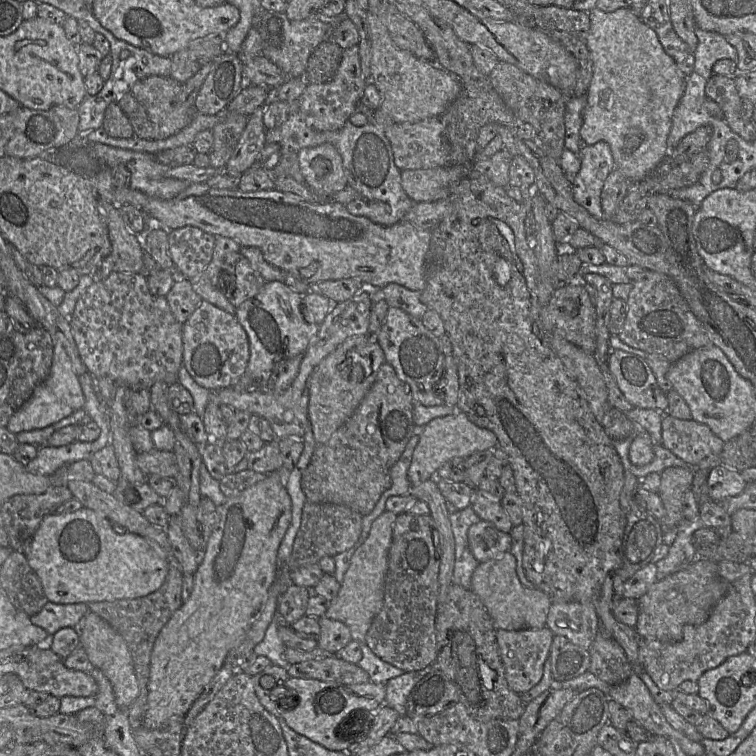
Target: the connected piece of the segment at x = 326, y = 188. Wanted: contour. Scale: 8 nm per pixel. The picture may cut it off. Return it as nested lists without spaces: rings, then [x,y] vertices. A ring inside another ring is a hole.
[[[332,144],[302,148],[298,151],[298,160],[305,184],[318,199],[331,199],[348,185],[342,157]]]

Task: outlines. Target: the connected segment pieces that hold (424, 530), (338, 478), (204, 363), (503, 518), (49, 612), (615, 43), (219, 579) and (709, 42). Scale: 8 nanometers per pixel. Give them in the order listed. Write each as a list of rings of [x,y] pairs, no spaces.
[[[397,515],[384,584],[384,604],[365,636],[365,643],[383,661],[405,671],[435,663],[435,619],[439,594],[441,541],[431,515]]]
[[[317,445],[310,463],[301,473],[301,488],[307,502],[345,505],[365,516],[391,487],[390,469],[366,452],[346,446]]]
[[[203,300],[182,325],[183,366],[190,376],[211,392],[236,384],[246,371],[250,348],[247,334],[235,315]]]
[[[475,488],[471,507],[481,520],[489,521],[500,531],[510,534],[514,525],[497,499]]]
[[[48,602],[37,614],[30,616],[30,620],[51,636],[62,628],[73,628],[88,611],[86,603],[57,604]]]
[[[595,8],[588,12],[588,16],[590,30],[587,46],[593,61],[593,77],[586,92],[587,104],[580,136],[587,145],[606,142],[610,146],[616,168],[632,182],[638,183],[668,158],[672,116],[683,95],[685,78],[673,58],[665,52],[656,32],[631,9],[604,12]]]
[[[283,466],[279,471],[267,474],[267,476],[254,485],[241,491],[238,495],[227,499],[223,504],[217,507],[218,523],[213,530],[207,546],[204,550],[204,557],[197,570],[193,574],[193,590],[190,597],[182,606],[174,612],[169,621],[163,626],[158,634],[151,653],[150,674],[147,684],[148,694],[147,703],[142,719],[142,725],[147,729],[165,730],[170,722],[177,718],[184,717],[194,701],[202,693],[205,686],[212,680],[216,673],[223,667],[229,651],[240,643],[240,637],[244,634],[248,626],[258,619],[264,609],[265,603],[269,597],[271,586],[276,580],[277,574],[277,556],[283,537],[285,536],[292,519],[292,502],[286,489],[286,482],[290,471]]]
[[[697,26],[695,34],[698,38],[698,45],[694,52],[695,73],[708,80],[713,75],[713,66],[718,60],[730,59],[737,62],[737,50],[729,44],[725,36]]]

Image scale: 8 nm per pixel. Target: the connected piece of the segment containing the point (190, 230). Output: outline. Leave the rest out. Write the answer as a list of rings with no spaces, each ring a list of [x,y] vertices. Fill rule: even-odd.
[[[184,226],[168,231],[169,253],[176,271],[190,280],[201,274],[213,258],[216,236],[195,226]]]

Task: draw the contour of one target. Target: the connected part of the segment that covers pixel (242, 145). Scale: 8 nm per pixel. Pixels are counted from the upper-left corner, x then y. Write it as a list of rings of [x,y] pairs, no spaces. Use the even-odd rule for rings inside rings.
[[[266,105],[248,115],[248,122],[243,130],[234,152],[224,166],[226,175],[240,177],[240,175],[254,166],[263,155],[266,147],[266,127],[263,123],[263,110]]]

